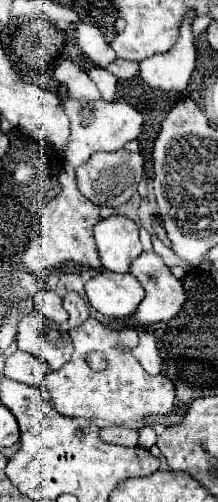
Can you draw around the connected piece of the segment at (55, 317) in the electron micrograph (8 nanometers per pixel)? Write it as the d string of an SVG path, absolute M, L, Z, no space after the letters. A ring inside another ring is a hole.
M46 289L38 291L34 297L34 303L36 303L36 311L46 315L46 319L50 319L54 323L68 321L66 309L62 307L62 297L56 295L54 291L46 291Z

